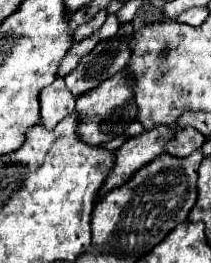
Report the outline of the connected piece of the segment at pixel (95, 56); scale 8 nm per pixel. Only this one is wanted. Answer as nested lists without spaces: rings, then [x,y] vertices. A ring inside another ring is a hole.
[[[124,22],[120,24],[118,34],[114,38],[100,40],[96,48],[90,54],[86,54],[78,62],[78,66],[64,78],[68,90],[74,96],[82,96],[84,92],[102,84],[108,76],[114,76],[116,72],[124,70],[128,60],[132,58],[130,50],[132,36],[134,36],[132,22]]]

